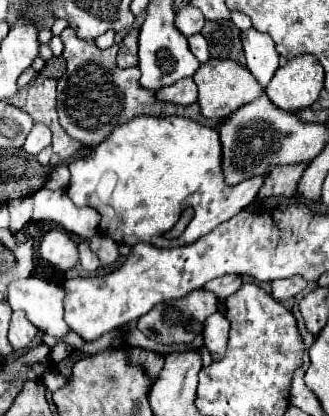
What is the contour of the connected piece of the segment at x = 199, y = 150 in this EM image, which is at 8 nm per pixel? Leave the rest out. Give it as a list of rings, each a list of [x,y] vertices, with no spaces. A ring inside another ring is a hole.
[[[136,116],[134,120],[128,120],[120,128],[114,128],[104,142],[100,142],[88,156],[78,158],[68,164],[70,168],[70,184],[66,188],[68,198],[76,206],[90,206],[100,212],[100,224],[98,230],[102,234],[112,236],[120,244],[156,244],[158,248],[170,248],[170,246],[184,246],[192,244],[192,240],[198,240],[206,232],[212,232],[218,224],[230,220],[234,214],[244,210],[248,204],[254,202],[256,192],[260,188],[260,182],[264,182],[264,176],[258,176],[256,180],[246,180],[238,186],[224,184],[220,176],[220,136],[214,128],[196,124],[194,120],[182,118],[182,116],[166,116],[166,118],[154,118],[154,116]],[[184,208],[194,208],[194,218],[188,224],[188,228],[182,232],[180,238],[166,240],[164,232],[168,232],[184,212]]]

